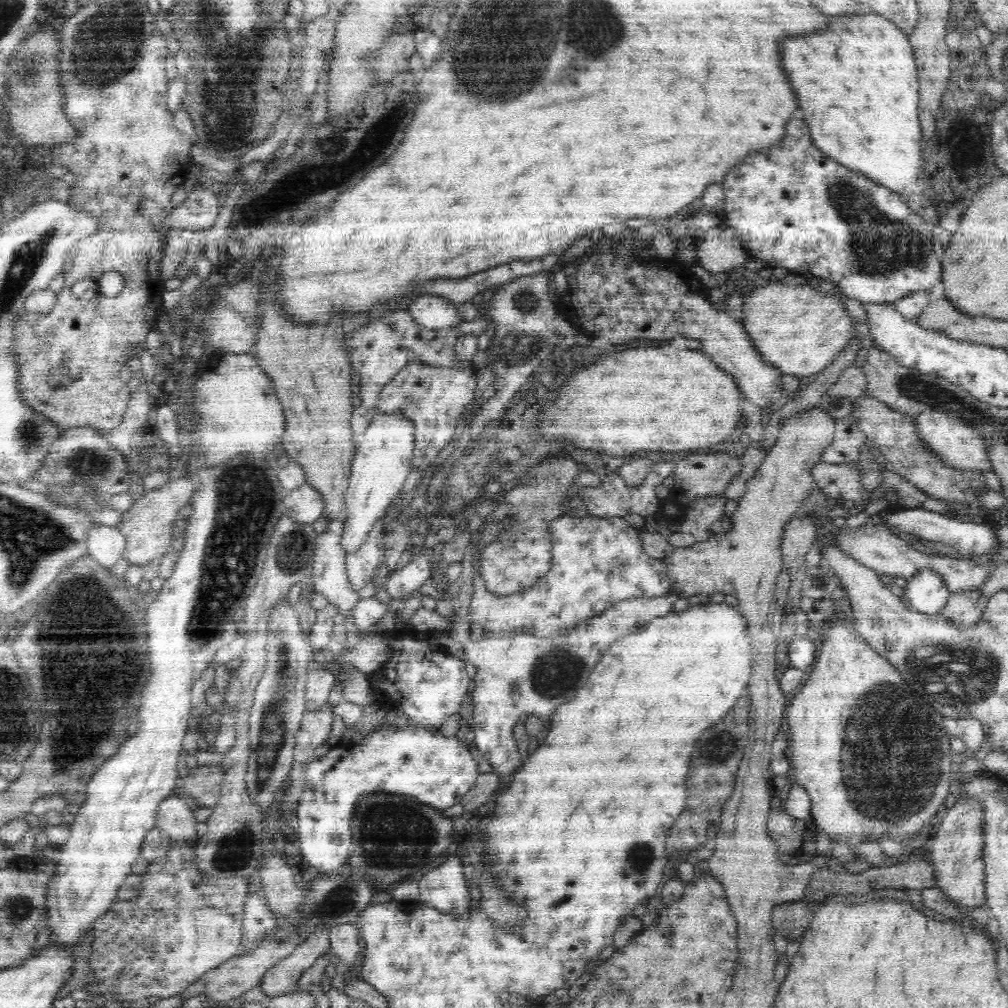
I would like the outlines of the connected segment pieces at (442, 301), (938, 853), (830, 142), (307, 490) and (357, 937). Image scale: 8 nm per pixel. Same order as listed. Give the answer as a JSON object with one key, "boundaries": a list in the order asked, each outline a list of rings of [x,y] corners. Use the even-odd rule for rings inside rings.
{"boundaries":[[[[419,295],[402,306],[414,321],[428,330],[455,327],[462,322],[455,303],[443,296]]],[[[973,798],[959,799],[943,816],[929,850],[929,862],[935,872],[935,887],[963,908],[985,906],[984,828],[981,804]]],[[[866,12],[866,14],[844,14],[844,16],[830,16],[830,28],[828,32],[820,34],[820,36],[802,36],[802,38],[790,38],[782,44],[782,62],[784,62],[784,70],[790,78],[790,84],[794,86],[796,94],[798,94],[798,102],[800,108],[804,112],[804,120],[808,124],[812,142],[822,152],[825,152],[830,158],[838,161],[839,164],[847,168],[854,169],[858,173],[870,178],[874,183],[883,185],[884,187],[901,195],[908,185],[915,185],[920,174],[922,174],[922,166],[924,166],[924,158],[921,153],[924,150],[924,139],[922,139],[922,129],[918,120],[918,102],[919,102],[919,80],[918,69],[915,65],[913,48],[909,43],[909,37],[902,32],[897,24],[888,20],[885,16],[880,16],[875,12]]],[[[304,483],[299,489],[287,492],[284,506],[294,522],[313,523],[324,513],[324,498],[318,489]]],[[[354,923],[332,927],[329,933],[330,952],[340,958],[343,968],[349,970],[360,952],[361,934]]]]}

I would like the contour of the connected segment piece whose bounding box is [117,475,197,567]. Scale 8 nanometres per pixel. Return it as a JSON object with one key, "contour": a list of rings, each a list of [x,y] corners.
{"contour":[[[193,475],[183,476],[174,481],[168,480],[161,487],[144,493],[121,514],[117,527],[126,537],[126,548],[121,558],[128,562],[129,566],[148,565],[154,558],[163,556],[171,550],[171,534],[174,531],[175,520],[182,518],[179,514],[180,509],[189,504],[197,487],[195,482]]]}

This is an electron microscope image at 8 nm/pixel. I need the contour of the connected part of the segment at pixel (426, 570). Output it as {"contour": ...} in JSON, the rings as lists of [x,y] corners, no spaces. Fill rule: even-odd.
{"contour":[[[422,548],[412,559],[400,570],[394,570],[379,581],[379,585],[390,594],[392,599],[399,599],[416,594],[416,590],[430,576],[432,576],[433,564],[430,560],[431,548]]]}

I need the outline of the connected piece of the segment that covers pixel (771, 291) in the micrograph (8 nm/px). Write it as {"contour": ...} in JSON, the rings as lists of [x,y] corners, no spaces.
{"contour":[[[771,282],[764,287],[743,293],[742,326],[758,355],[783,374],[799,378],[817,375],[854,337],[854,319],[836,297],[828,296],[810,286],[794,286]]]}

